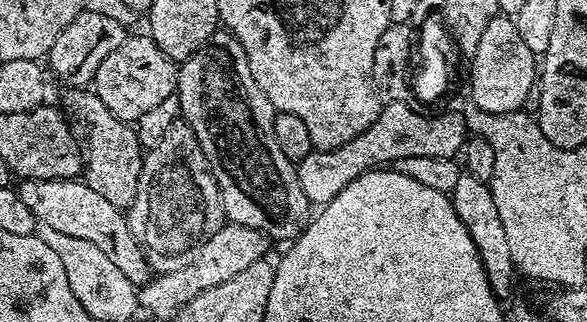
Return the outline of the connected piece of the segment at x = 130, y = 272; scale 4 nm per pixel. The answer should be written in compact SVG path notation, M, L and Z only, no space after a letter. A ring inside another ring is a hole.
M24 178L18 183L17 189L29 212L33 212L36 222L49 224L54 231L65 232L68 236L89 240L105 252L106 258L110 259L136 288L152 277L151 267L148 266L137 240L133 240L133 232L129 232L126 213L120 207L109 204L105 196L93 192L93 188L89 188L85 180Z

